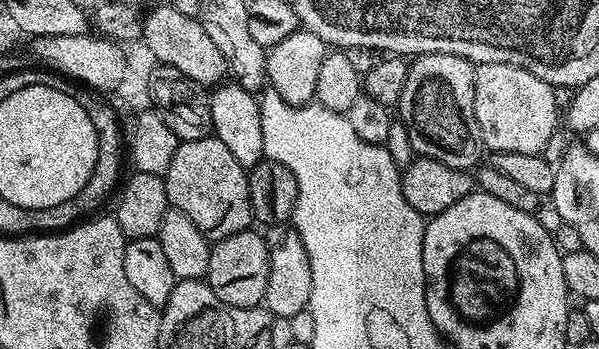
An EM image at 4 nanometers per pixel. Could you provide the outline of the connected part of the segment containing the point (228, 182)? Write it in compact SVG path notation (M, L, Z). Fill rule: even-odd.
M215 135L180 142L171 167L167 167L163 176L170 206L183 211L210 242L222 241L227 235L235 235L254 224L248 172Z

